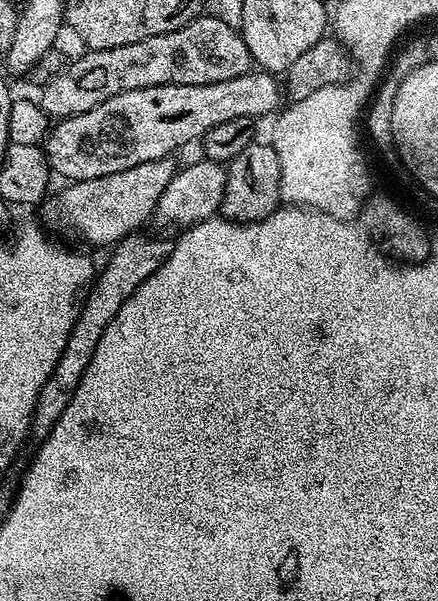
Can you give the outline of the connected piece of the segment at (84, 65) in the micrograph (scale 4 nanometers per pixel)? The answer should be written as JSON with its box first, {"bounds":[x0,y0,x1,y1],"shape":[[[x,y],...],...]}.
{"bounds":[38,16,254,120],"shape":[[[201,16],[174,32],[150,36],[146,40],[138,40],[134,44],[84,52],[77,62],[69,61],[59,74],[55,74],[48,82],[43,83],[41,90],[44,91],[38,95],[40,107],[44,109],[44,113],[48,115],[49,119],[61,120],[90,112],[103,101],[110,100],[112,96],[119,93],[130,92],[131,89],[166,84],[218,84],[219,81],[228,81],[247,74],[253,69],[254,63],[239,29],[224,24],[217,16],[208,17]]]}

